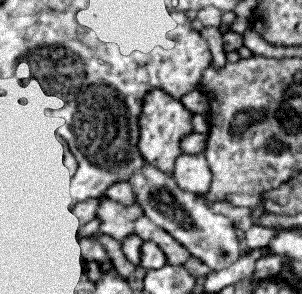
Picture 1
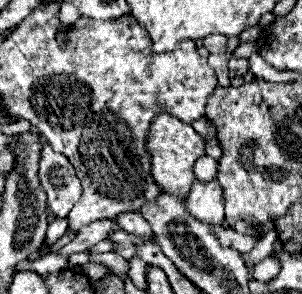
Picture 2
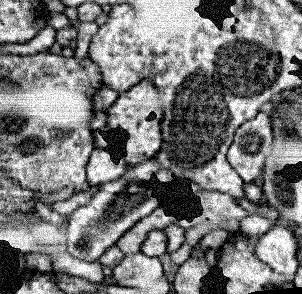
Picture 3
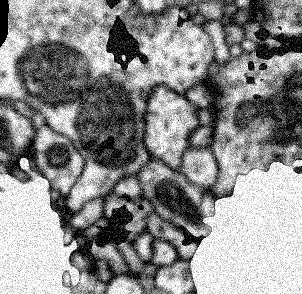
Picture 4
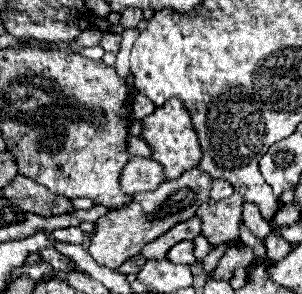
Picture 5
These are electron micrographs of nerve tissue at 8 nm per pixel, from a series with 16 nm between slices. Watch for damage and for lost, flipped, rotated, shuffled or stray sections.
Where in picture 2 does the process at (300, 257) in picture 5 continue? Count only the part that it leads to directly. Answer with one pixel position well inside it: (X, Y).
(28, 289)

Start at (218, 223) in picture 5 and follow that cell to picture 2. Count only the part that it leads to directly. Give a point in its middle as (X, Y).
(126, 241)

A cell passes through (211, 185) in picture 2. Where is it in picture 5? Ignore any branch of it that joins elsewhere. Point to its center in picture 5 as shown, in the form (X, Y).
(142, 175)

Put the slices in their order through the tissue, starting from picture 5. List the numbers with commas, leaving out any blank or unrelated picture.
5, 4, 1, 3, 2

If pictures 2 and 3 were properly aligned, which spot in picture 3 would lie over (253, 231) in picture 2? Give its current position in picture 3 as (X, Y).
(55, 198)

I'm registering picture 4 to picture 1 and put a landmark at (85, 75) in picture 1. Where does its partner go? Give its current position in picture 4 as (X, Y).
(89, 73)

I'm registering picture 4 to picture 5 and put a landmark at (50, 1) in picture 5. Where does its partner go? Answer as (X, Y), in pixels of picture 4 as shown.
(285, 0)

